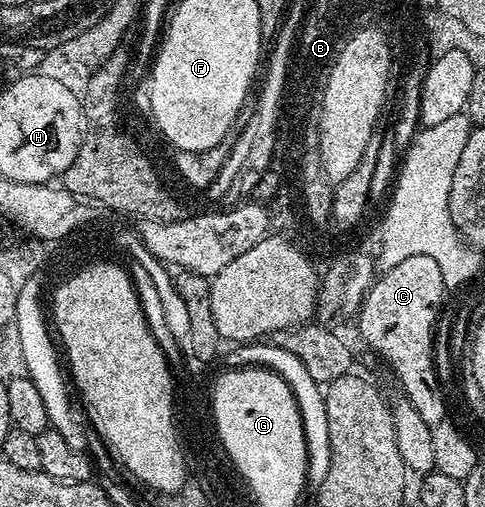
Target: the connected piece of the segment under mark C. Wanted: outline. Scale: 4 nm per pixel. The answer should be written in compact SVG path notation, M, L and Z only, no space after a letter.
M410 255L410 259L402 259L402 263L384 269L361 303L358 322L365 343L400 380L403 396L408 398L424 421L432 421L432 425L440 429L440 397L432 393L432 373L428 373L428 369L438 363L438 357L428 357L428 353L438 353L438 335L432 332L441 291L437 266L438 262L430 259L430 255Z

